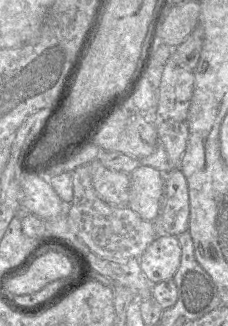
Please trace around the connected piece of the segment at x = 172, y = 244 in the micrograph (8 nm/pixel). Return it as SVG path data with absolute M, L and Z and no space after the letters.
M158 234L139 257L142 272L155 285L174 277L180 266L181 248L176 236Z

